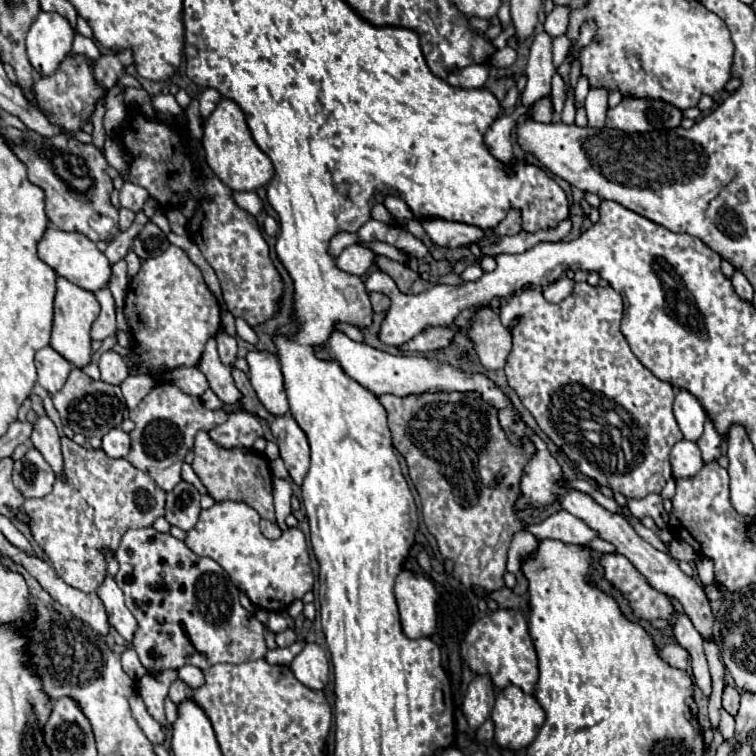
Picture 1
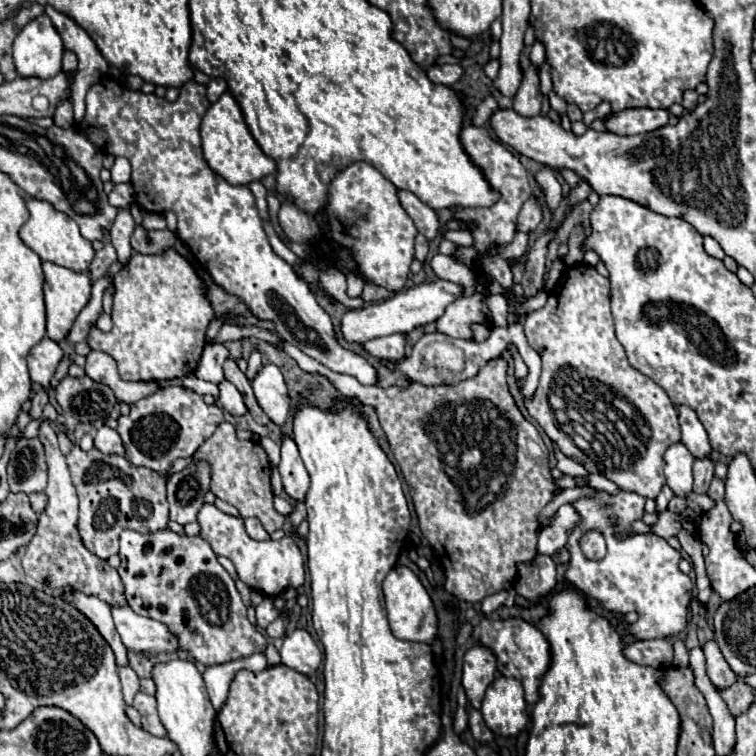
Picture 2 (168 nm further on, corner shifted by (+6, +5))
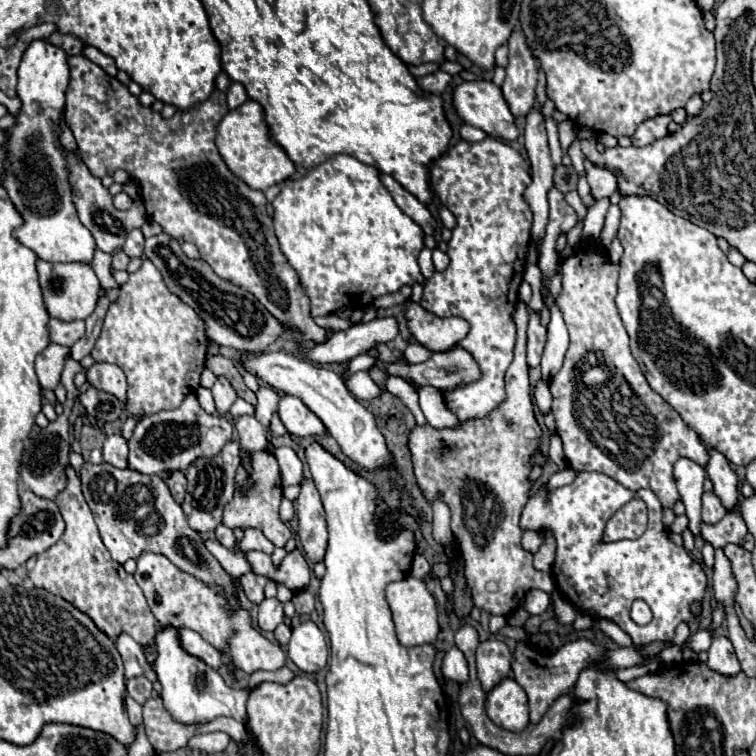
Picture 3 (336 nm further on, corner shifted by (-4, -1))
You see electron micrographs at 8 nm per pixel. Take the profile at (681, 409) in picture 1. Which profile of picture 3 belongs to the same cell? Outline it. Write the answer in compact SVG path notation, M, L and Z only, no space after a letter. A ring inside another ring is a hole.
M710 449L710 463L706 467L708 477L714 483L714 493L718 495L718 499L722 501L722 505L726 507L726 511L734 511L734 507L740 501L740 493L738 493L738 477L736 473L730 469L728 461L724 455L720 455L718 451Z

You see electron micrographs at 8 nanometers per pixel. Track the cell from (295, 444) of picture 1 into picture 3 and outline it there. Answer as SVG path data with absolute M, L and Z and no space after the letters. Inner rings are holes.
M302 481L302 491L300 497L296 499L296 515L298 515L298 537L302 543L304 557L312 565L324 561L328 545L326 513L312 481Z

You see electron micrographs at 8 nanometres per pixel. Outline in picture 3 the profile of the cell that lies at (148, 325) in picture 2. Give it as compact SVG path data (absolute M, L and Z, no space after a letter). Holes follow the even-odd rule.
M144 259L142 267L128 277L122 285L120 297L110 303L108 313L104 317L102 333L96 341L96 349L92 349L90 357L94 361L106 361L118 365L128 379L128 393L124 409L134 417L144 417L158 413L162 409L176 409L186 395L194 393L200 387L200 373L206 365L206 347L208 337L204 335L204 323L196 319L196 313L186 303L180 303L176 295L172 295L150 259Z

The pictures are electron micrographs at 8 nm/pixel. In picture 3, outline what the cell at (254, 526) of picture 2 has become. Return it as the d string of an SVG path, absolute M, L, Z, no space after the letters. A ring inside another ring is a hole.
M246 529L238 547L244 553L248 553L248 551L262 551L262 553L270 555L274 551L274 545L264 537L264 533L260 529Z

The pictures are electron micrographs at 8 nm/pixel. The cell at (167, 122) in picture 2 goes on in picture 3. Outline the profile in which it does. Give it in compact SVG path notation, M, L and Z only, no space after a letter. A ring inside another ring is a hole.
M84 55L68 59L70 65L70 87L66 91L66 109L64 117L70 131L76 137L82 161L94 177L114 175L116 169L124 169L132 181L138 181L142 187L142 199L148 211L148 217L156 221L164 233L174 239L184 239L198 247L200 257L214 269L216 275L226 281L244 287L250 291L280 323L296 327L304 339L322 343L326 331L314 323L308 315L308 297L300 287L296 271L284 259L276 235L272 231L272 219L266 211L266 197L262 191L248 187L240 177L236 177L224 163L214 143L216 125L230 111L226 105L226 93L214 89L212 95L196 105L190 111L176 113L172 119L164 119L160 113L154 113L150 107L142 107L134 95L128 93L128 87L122 85L116 77L106 75L96 63Z

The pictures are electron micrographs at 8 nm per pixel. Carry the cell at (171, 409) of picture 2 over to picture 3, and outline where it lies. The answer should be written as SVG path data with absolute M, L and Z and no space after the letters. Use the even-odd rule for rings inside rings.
M190 393L180 407L158 411L138 421L132 439L128 441L128 469L146 475L162 475L164 471L186 469L200 457L214 457L232 437L232 423L220 415L208 415L194 393Z

